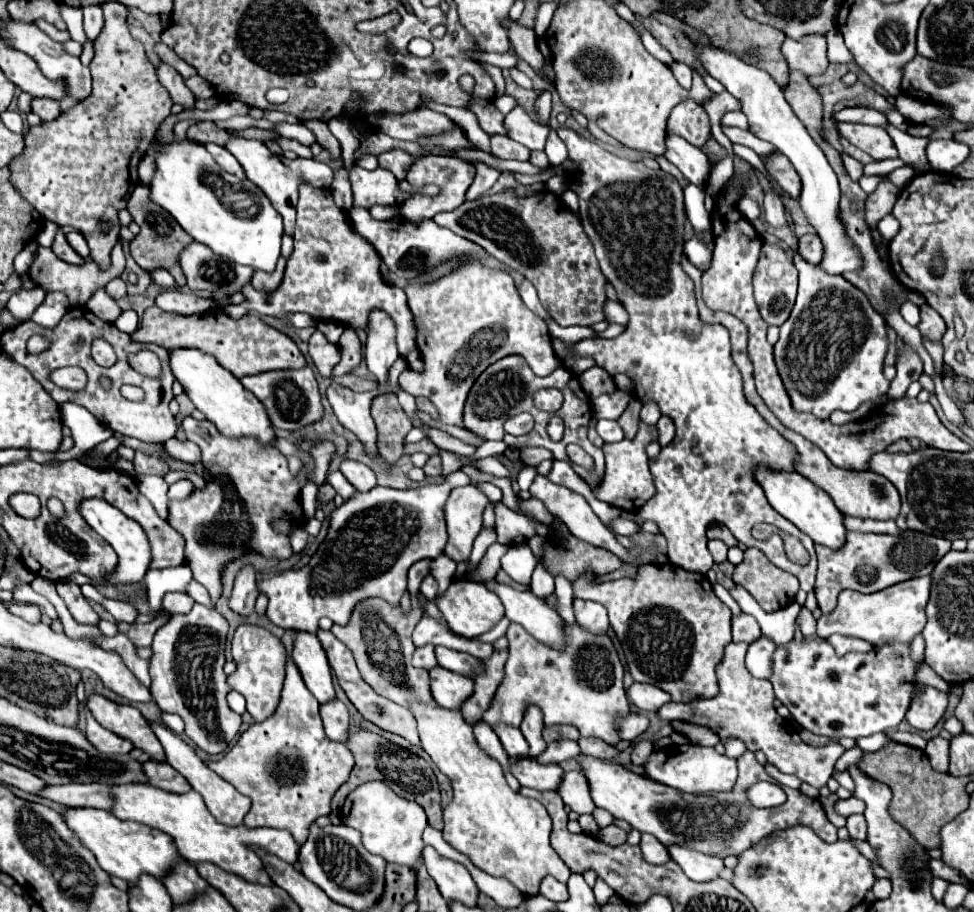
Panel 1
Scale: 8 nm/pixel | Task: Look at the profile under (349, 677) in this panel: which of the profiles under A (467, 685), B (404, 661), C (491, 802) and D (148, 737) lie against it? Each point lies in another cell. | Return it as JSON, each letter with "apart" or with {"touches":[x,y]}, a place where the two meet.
{"A":"apart","B":{"touches":[360,673]},"C":{"touches":[417,726]},"D":"apart"}

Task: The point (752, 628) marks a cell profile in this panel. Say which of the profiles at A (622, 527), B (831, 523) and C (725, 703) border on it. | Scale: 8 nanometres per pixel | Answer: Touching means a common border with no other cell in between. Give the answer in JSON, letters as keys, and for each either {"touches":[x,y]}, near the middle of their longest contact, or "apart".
{"A":"apart","B":"apart","C":{"touches":[740,641]}}

